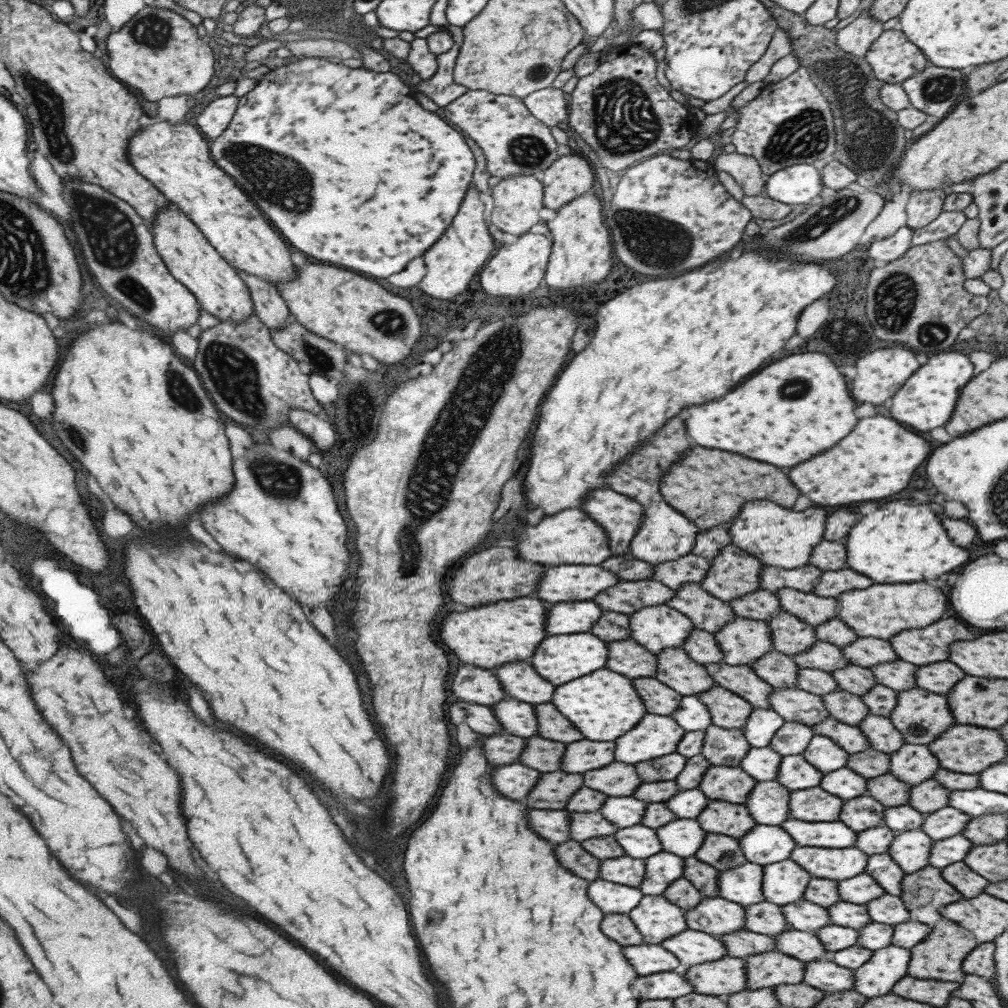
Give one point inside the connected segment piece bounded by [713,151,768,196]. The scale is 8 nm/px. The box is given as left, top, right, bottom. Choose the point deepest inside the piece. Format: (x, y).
(744, 170)

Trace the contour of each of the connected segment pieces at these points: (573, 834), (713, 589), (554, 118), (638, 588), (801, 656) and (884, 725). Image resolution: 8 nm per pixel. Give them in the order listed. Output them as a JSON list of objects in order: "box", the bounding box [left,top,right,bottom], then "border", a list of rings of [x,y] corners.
[{"box":[567,811,617,842],"border":[[[567,811],[569,814],[569,838],[581,842],[593,837],[604,837],[612,835],[617,826],[601,818],[598,811],[575,812]]]},{"box":[700,544,763,602],"border":[[[731,544],[719,549],[708,562],[700,586],[715,598],[729,602],[759,589],[758,575],[763,564],[751,554]]]},{"box":[522,86,568,128],"border":[[[549,86],[528,94],[522,98],[522,102],[531,116],[547,128],[553,128],[559,122],[568,122],[567,104],[563,94],[561,89]]]},{"box":[592,579,675,615],"border":[[[653,579],[619,580],[613,583],[612,587],[597,593],[592,601],[602,611],[628,615],[645,606],[663,604],[673,596],[675,596],[673,589]]]},{"box":[789,640,849,673],"border":[[[820,640],[815,641],[813,645],[809,646],[809,649],[789,657],[795,662],[795,666],[799,666],[799,668],[813,668],[829,673],[849,665],[849,660],[841,654],[838,646]]]},{"box":[856,713,904,755],"border":[[[867,713],[856,728],[867,738],[869,747],[886,755],[897,751],[904,743],[902,736],[892,726],[888,717]]]}]

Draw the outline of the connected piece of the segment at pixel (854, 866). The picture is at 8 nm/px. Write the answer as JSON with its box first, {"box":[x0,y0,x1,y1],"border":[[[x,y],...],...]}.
{"box":[788,846,867,881],"border":[[[802,846],[794,847],[788,859],[796,862],[811,877],[838,881],[865,872],[867,857],[853,846],[844,849]]]}

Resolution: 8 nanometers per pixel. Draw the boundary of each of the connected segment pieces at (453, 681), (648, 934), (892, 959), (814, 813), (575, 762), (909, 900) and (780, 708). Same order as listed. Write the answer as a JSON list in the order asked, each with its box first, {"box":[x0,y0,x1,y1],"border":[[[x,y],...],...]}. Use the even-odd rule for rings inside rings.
[{"box":[446,664,506,706],"border":[[[461,664],[455,672],[449,674],[446,684],[458,701],[467,703],[491,706],[506,697],[491,669],[471,668]]]},{"box":[628,895,685,945],"border":[[[663,895],[642,896],[628,917],[643,938],[643,944],[658,945],[685,929],[685,911],[665,901]]]},{"box":[852,945,909,999],"border":[[[893,945],[874,950],[873,955],[852,972],[853,990],[867,999],[887,994],[891,986],[906,975],[909,955],[909,950]]]},{"box":[789,786,841,822],"border":[[[819,786],[789,791],[789,816],[803,822],[833,822],[839,820],[841,798],[825,792]]]},{"box":[561,739,614,774],"border":[[[579,739],[568,742],[561,757],[561,771],[582,774],[605,766],[613,760],[614,741],[597,742]]]},{"box":[898,864,961,928],"border":[[[927,864],[901,877],[901,893],[898,898],[909,914],[909,921],[920,922],[930,928],[939,918],[937,910],[961,900],[960,896],[951,884],[941,878],[940,869]]]},{"box":[768,687,829,727],"border":[[[797,687],[773,688],[768,694],[768,705],[784,721],[803,723],[809,727],[823,721],[829,715],[819,695]]]}]

